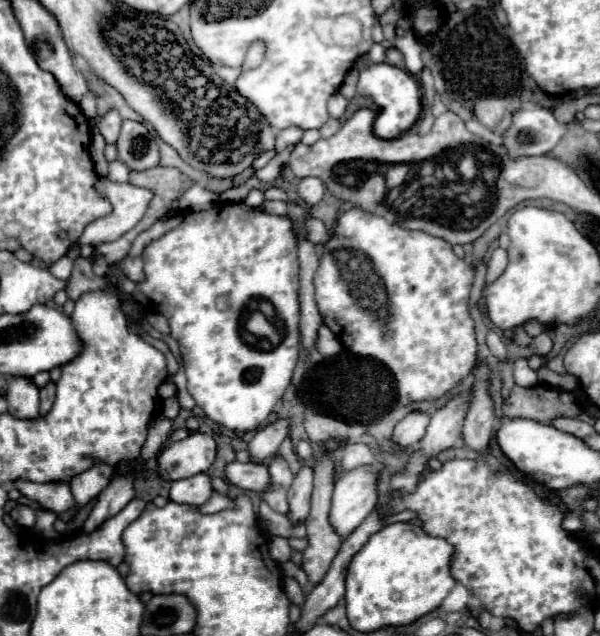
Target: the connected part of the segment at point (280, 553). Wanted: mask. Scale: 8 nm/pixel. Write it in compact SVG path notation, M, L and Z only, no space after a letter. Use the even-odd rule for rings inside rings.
M272 536L270 538L270 556L278 564L290 560L290 552L292 552L292 548L290 548L290 544L288 544L286 538L282 538L282 536Z

